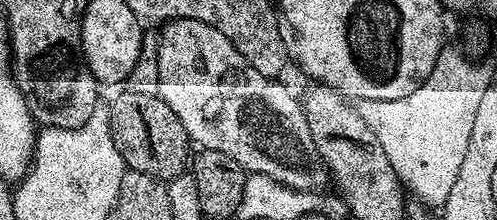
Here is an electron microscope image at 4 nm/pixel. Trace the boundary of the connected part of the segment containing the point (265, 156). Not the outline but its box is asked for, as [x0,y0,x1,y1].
[155,18,331,192]

